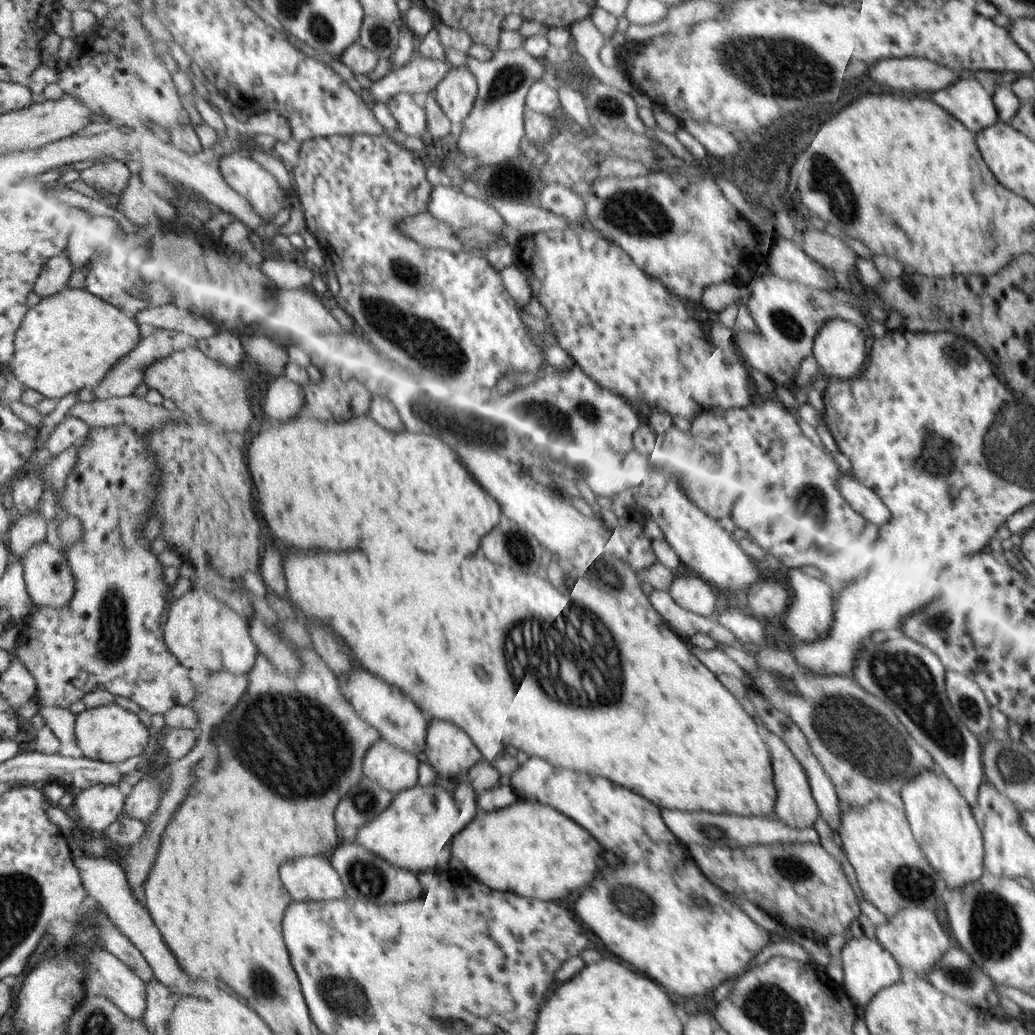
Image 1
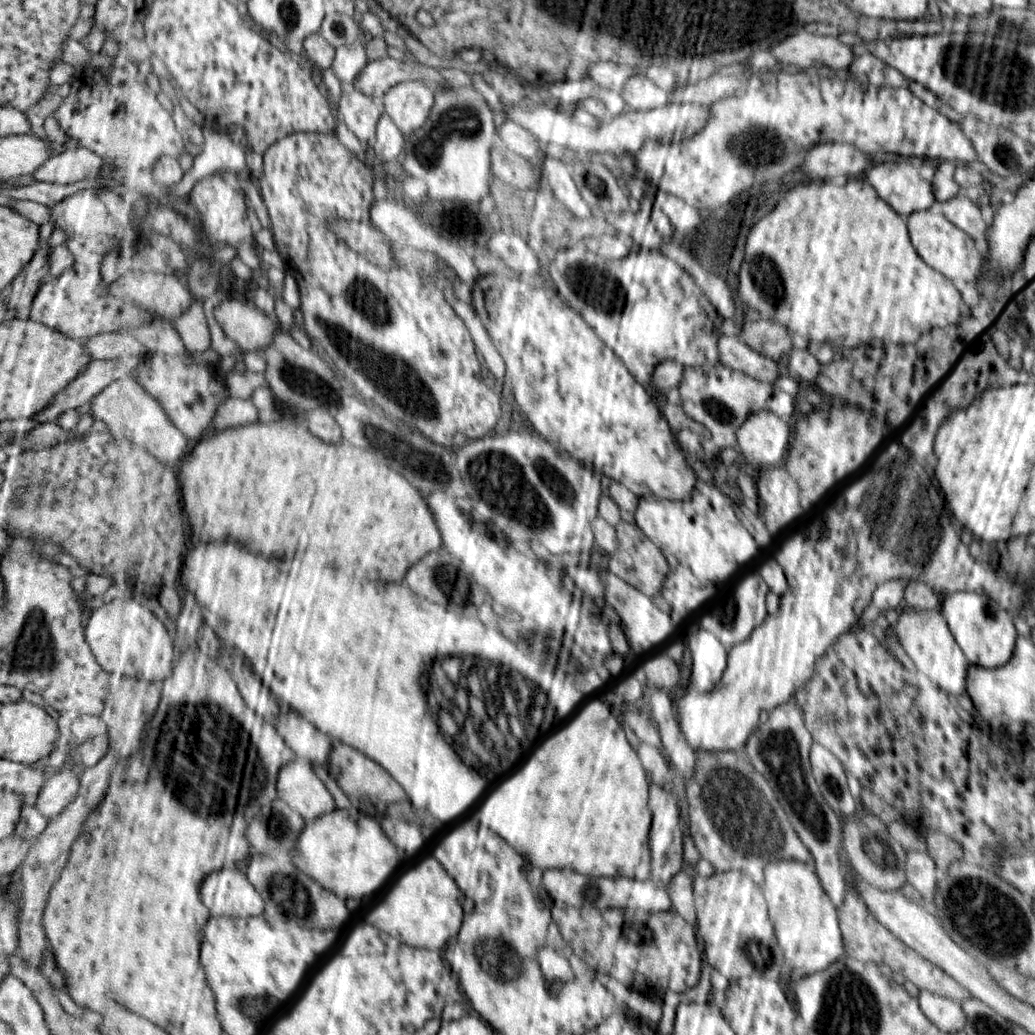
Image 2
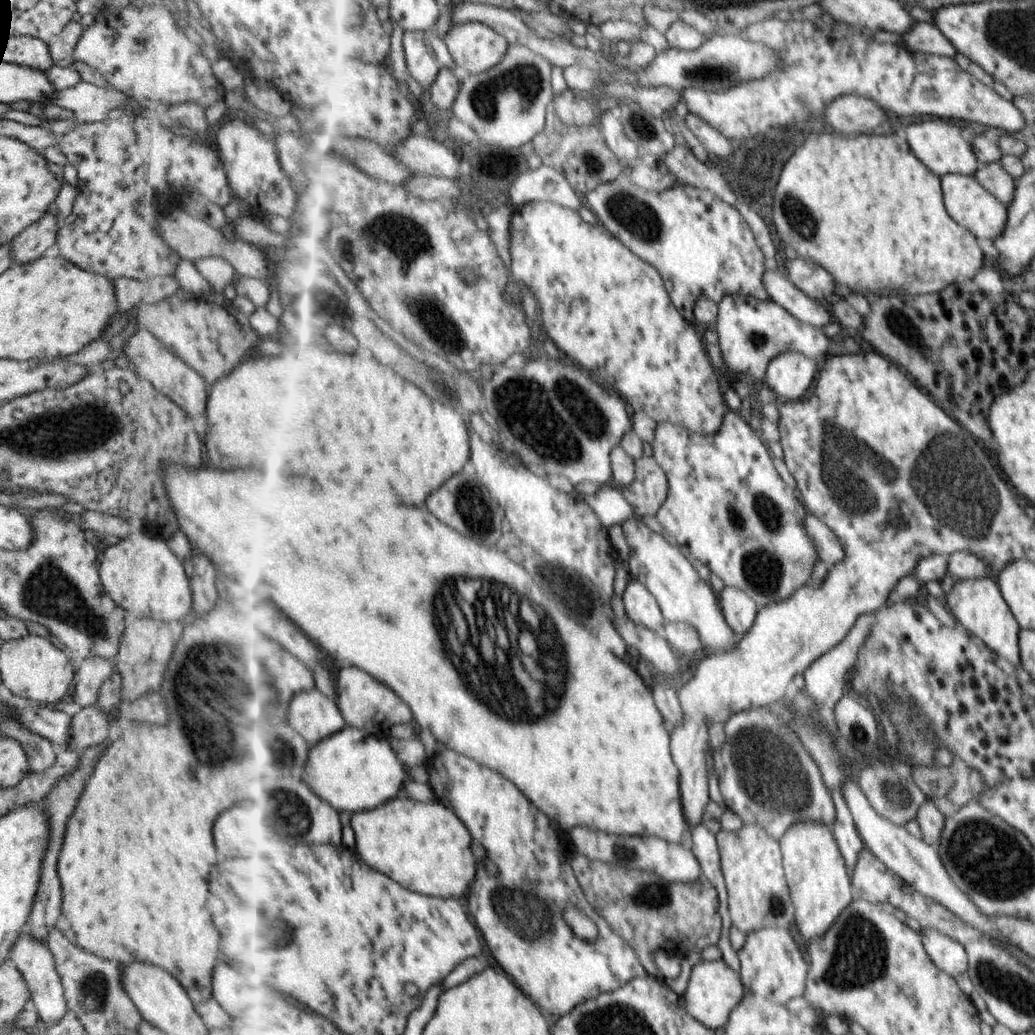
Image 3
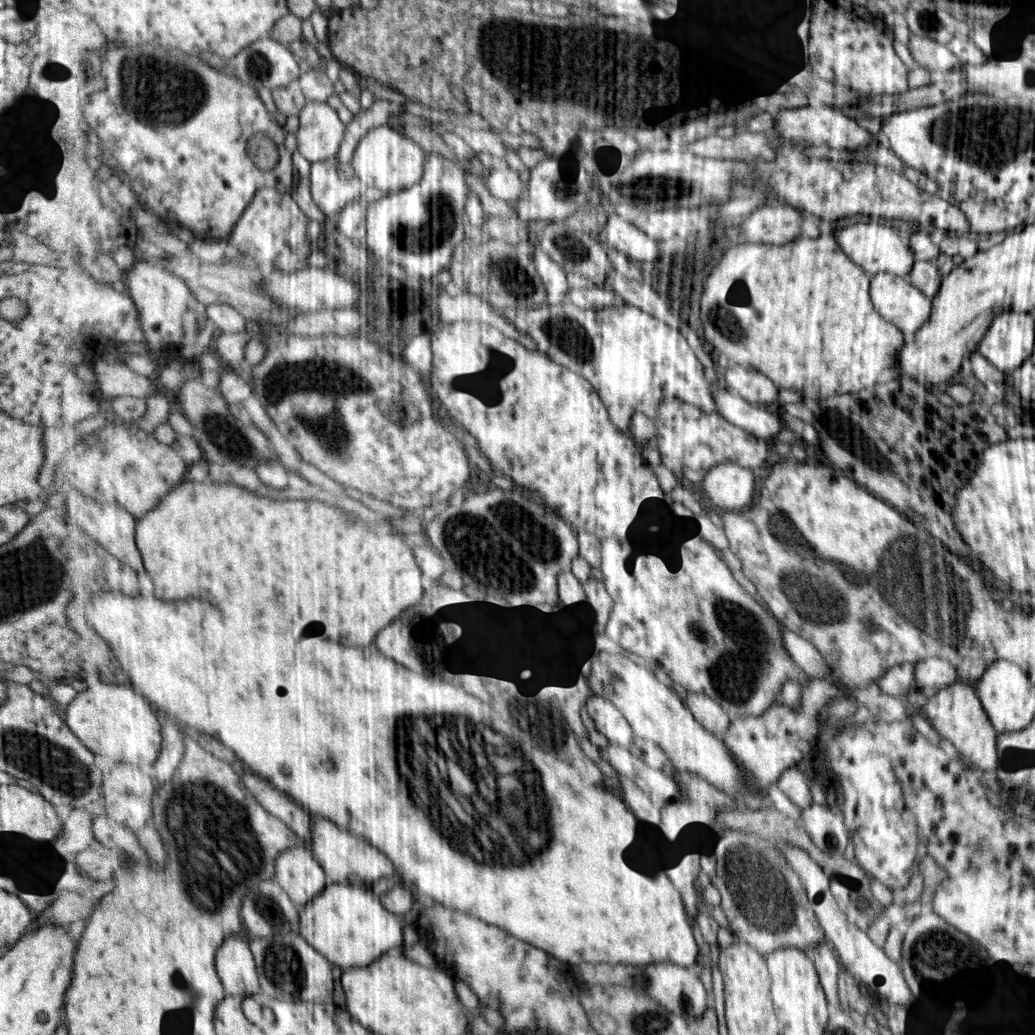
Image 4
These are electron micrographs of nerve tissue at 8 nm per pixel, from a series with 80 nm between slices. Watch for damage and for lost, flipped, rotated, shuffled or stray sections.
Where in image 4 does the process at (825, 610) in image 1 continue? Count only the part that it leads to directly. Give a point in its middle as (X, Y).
(708, 712)

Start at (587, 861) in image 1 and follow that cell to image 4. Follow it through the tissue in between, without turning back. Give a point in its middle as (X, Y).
(414, 1007)

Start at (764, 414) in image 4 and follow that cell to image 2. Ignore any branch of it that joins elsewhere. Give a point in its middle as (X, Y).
(735, 354)

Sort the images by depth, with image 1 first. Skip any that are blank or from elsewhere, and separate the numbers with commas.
1, 2, 3, 4

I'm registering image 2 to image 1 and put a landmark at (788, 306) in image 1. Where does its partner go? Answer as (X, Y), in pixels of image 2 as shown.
(715, 395)

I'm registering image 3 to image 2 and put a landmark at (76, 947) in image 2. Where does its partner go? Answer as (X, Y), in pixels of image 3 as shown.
(87, 891)

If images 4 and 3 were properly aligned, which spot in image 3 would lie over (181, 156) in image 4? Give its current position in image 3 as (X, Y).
(264, 25)

